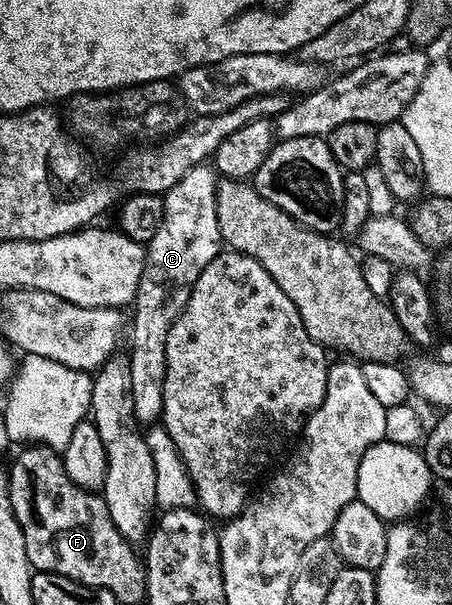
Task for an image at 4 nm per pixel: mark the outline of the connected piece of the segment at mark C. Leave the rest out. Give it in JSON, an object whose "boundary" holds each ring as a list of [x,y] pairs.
{"boundary":[[[207,163],[194,166],[177,182],[164,197],[164,213],[162,226],[158,226],[158,234],[150,238],[146,245],[147,261],[144,273],[134,299],[132,316],[130,312],[130,336],[132,345],[126,349],[128,365],[130,366],[131,391],[134,394],[134,414],[141,425],[152,426],[161,419],[164,411],[164,383],[166,382],[166,338],[170,326],[182,314],[190,294],[194,290],[194,282],[198,282],[198,274],[210,266],[213,258],[222,251],[222,241],[218,228],[218,210],[216,209],[216,188],[218,172]]]}

